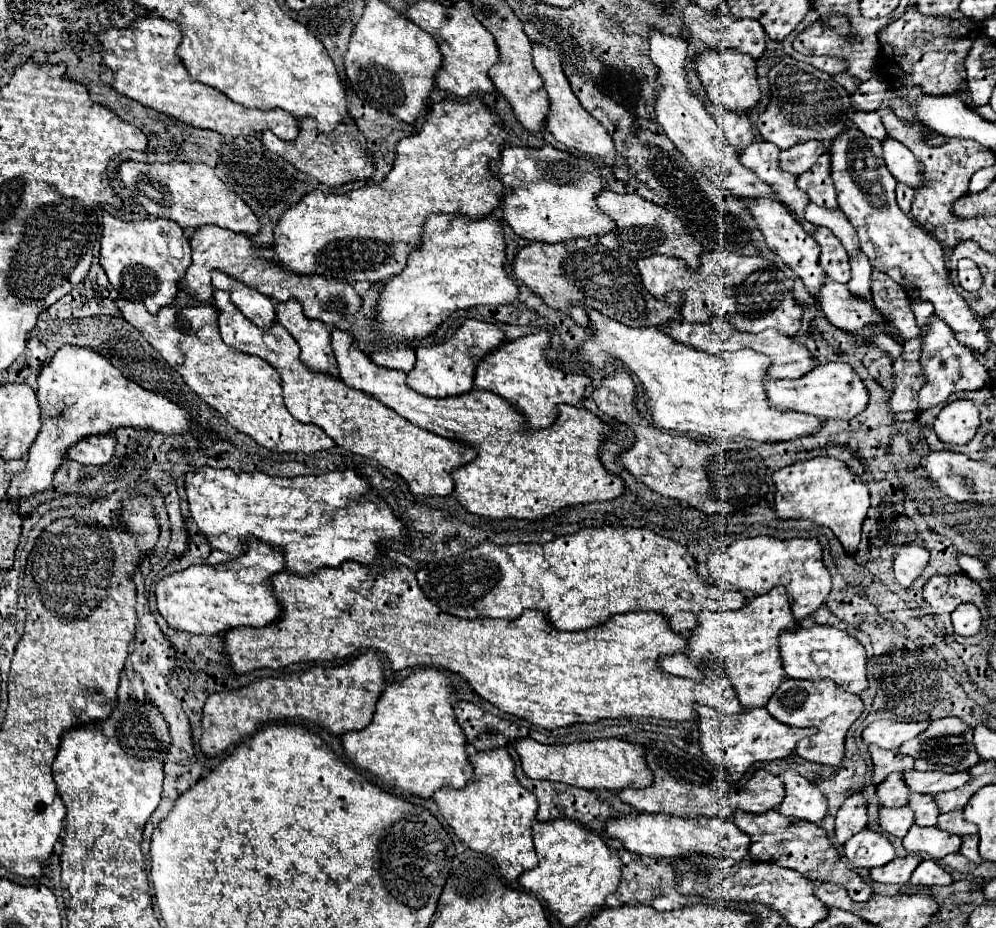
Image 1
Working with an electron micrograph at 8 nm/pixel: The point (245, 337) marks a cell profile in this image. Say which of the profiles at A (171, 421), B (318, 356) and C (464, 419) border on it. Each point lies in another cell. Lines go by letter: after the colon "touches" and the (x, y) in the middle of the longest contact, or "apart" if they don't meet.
A: apart
B: touches (299, 353)
C: touches (418, 426)

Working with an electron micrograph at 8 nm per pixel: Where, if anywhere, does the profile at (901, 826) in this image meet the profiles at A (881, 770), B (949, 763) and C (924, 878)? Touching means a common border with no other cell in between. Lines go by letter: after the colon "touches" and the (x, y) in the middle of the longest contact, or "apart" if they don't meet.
A: apart
B: apart
C: apart

